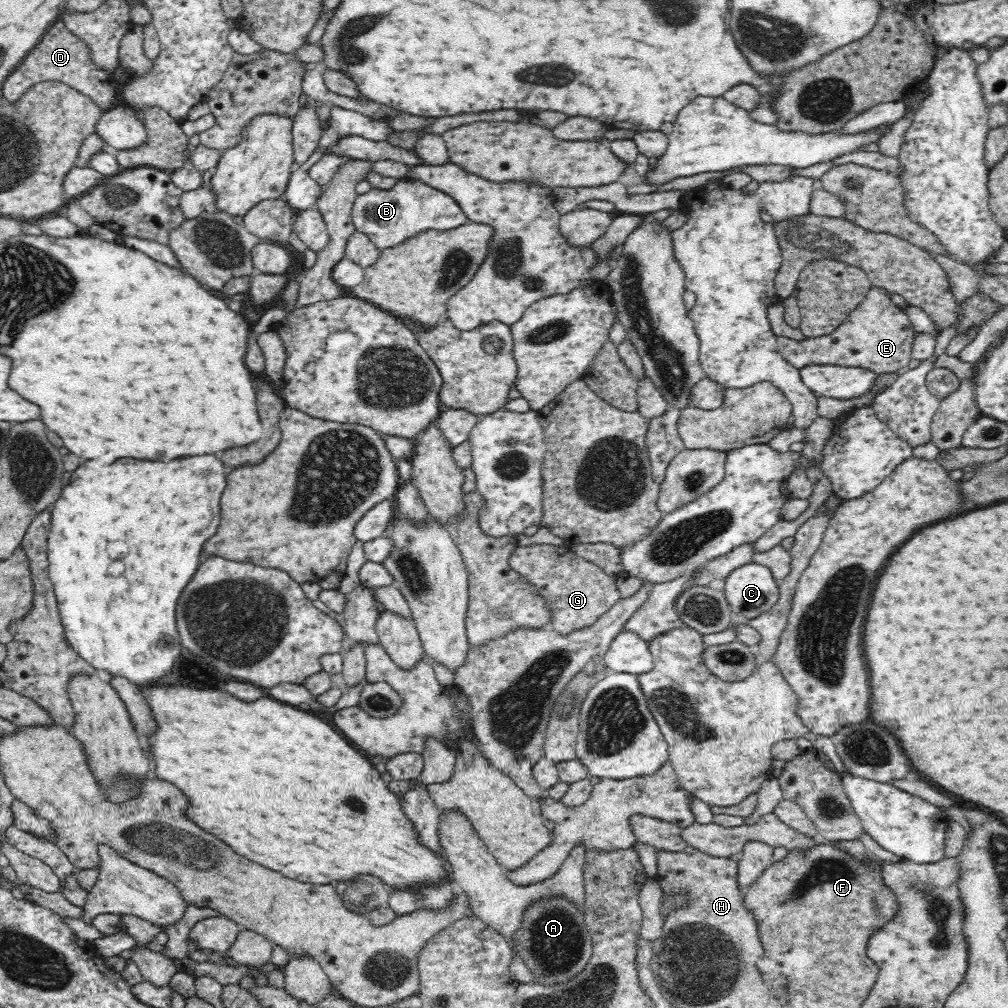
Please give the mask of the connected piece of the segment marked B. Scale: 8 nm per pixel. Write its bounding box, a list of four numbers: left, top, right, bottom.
[351,179,467,251]

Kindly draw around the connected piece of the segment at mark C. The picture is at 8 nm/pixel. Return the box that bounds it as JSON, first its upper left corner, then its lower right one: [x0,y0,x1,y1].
[725,563,778,620]

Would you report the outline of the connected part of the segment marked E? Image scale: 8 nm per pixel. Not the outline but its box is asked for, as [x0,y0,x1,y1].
[777,286,917,374]

